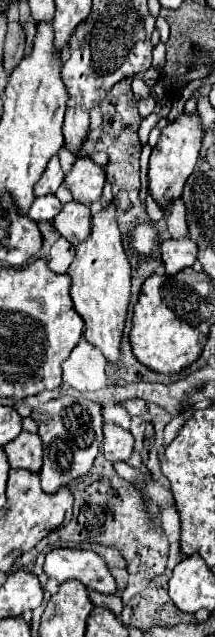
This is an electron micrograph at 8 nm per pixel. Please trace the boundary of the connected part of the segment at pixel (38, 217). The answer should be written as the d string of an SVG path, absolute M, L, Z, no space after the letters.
M49 193L33 201L29 209L29 217L33 221L53 221L53 217L57 217L59 211L61 211L61 201L57 199L57 195Z

